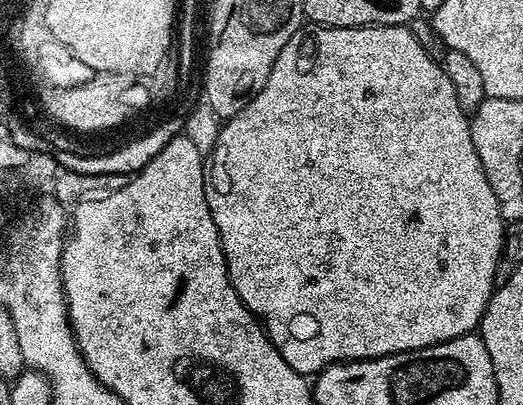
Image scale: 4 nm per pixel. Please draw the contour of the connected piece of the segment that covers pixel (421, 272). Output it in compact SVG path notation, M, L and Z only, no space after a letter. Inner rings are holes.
M313 26L313 27L312 27L312 28L311 28L311 29L308 29L308 30L312 30L312 31L307 31L307 29L301 29L301 30L299 30L299 31L297 31L297 33L296 33L296 35L295 35L295 36L294 36L294 37L290 37L290 41L286 41L286 45L285 45L285 46L284 46L284 48L283 48L283 49L282 49L282 53L278 53L278 57L277 57L277 58L276 58L276 60L275 60L275 61L274 61L274 69L270 69L270 77L266 77L266 85L262 85L262 89L261 89L261 90L260 90L260 92L258 92L258 93L257 93L257 94L256 94L256 95L254 95L254 96L252 96L252 98L251 98L251 99L249 99L249 100L248 100L248 104L247 104L247 105L246 105L246 106L245 106L245 107L244 107L244 108L242 108L242 110L240 110L240 112L238 112L238 114L236 114L236 116L235 116L235 117L233 117L233 118L232 118L232 119L230 119L230 120L227 120L227 122L225 122L225 123L224 123L224 124L223 124L223 126L221 126L221 129L220 129L220 136L219 136L219 137L218 137L218 141L217 141L217 142L216 142L216 144L215 144L215 145L214 145L214 149L213 149L213 150L212 150L212 153L211 153L211 155L209 155L209 156L207 156L207 159L206 159L206 166L205 166L205 169L204 169L204 188L205 188L205 189L206 189L206 205L210 205L210 213L211 213L211 214L212 214L212 216L213 216L213 217L214 217L214 225L218 225L218 237L219 237L219 238L220 238L220 240L221 240L221 241L222 241L222 253L223 253L223 254L224 254L224 256L225 256L225 257L226 257L226 269L227 269L227 270L228 270L228 276L229 276L229 277L230 277L230 281L231 281L231 282L232 282L232 284L233 284L233 285L234 285L234 289L235 289L235 290L236 290L236 292L237 292L237 293L238 293L238 297L239 297L239 298L240 298L240 299L241 299L241 301L243 301L243 302L244 302L244 304L245 304L245 305L246 305L246 309L250 309L250 310L251 310L251 311L252 311L252 314L253 314L253 315L255 315L255 316L256 316L256 318L257 318L257 319L259 319L259 320L260 320L260 322L261 322L261 323L263 323L263 324L264 324L264 332L265 332L265 333L267 333L267 335L268 335L268 340L270 340L270 341L271 341L271 342L272 342L272 344L273 344L273 345L275 345L275 347L276 347L276 348L277 348L277 349L278 349L278 353L282 353L282 357L283 357L283 358L284 358L284 360L285 360L285 361L286 361L286 365L290 365L290 369L294 369L294 370L295 370L295 371L296 371L296 372L298 372L298 374L300 374L300 375L303 375L303 376L305 376L305 377L312 377L312 376L315 376L315 375L316 375L316 374L317 374L317 373L319 373L319 372L321 372L321 371L323 371L323 370L324 370L324 368L325 368L325 367L329 367L329 365L331 365L331 364L332 364L332 363L348 363L348 362L350 362L350 360L352 360L352 359L377 359L377 358L378 358L378 357L386 357L386 356L387 356L387 355L393 355L393 354L394 354L394 353L402 353L402 352L403 352L403 351L413 351L413 350L414 350L414 349L426 349L426 348L427 348L427 347L433 347L433 346L434 346L434 345L438 345L438 344L439 344L439 343L441 343L441 342L442 342L442 341L450 341L450 340L451 340L451 339L453 339L453 338L454 338L454 337L462 337L462 336L463 336L463 335L470 335L470 334L473 334L473 332L475 332L475 331L476 331L476 330L477 330L477 328L479 328L479 325L480 325L480 318L482 318L482 316L483 316L483 315L484 315L484 314L485 314L485 313L486 313L486 305L487 305L487 304L488 304L488 302L489 302L489 301L490 301L490 297L491 297L491 296L492 296L492 292L493 292L493 290L494 290L494 288L495 288L495 287L496 287L496 286L497 286L497 283L498 283L498 278L497 278L497 279L496 279L496 271L497 271L497 272L498 272L498 268L499 268L499 267L500 267L500 250L501 250L501 249L502 249L502 241L503 241L503 240L504 240L504 228L505 228L505 226L506 226L506 221L505 221L505 220L504 220L504 218L503 218L503 217L502 217L502 213L501 213L501 212L500 212L500 210L499 210L499 209L498 209L498 197L494 197L494 189L490 189L490 181L486 181L486 173L485 173L485 172L484 172L484 170L483 170L483 169L482 169L482 161L478 161L478 149L474 149L474 141L473 141L473 140L472 140L472 124L471 124L471 122L470 122L470 119L469 119L469 116L468 116L468 115L467 115L467 114L466 114L466 112L464 112L464 110L463 110L463 109L462 109L462 105L458 105L458 97L454 97L454 85L450 85L450 77L446 77L446 73L445 73L445 72L444 72L444 68L443 68L443 66L441 66L441 64L440 64L440 63L439 63L439 62L437 62L437 60L436 60L436 63L435 63L435 61L434 61L434 60L432 60L432 59L431 59L431 57L430 57L430 56L428 56L428 51L427 51L427 49L426 49L426 48L424 48L424 47L423 47L423 45L422 45L422 44L420 44L420 43L419 43L419 41L418 41L418 40L416 40L416 39L415 39L415 37L414 37L414 36L412 36L412 35L411 35L411 33L410 33L410 32L408 32L408 30L409 30L409 28L408 28L408 27L407 27L407 26L402 26L402 27L317 27L317 26Z

